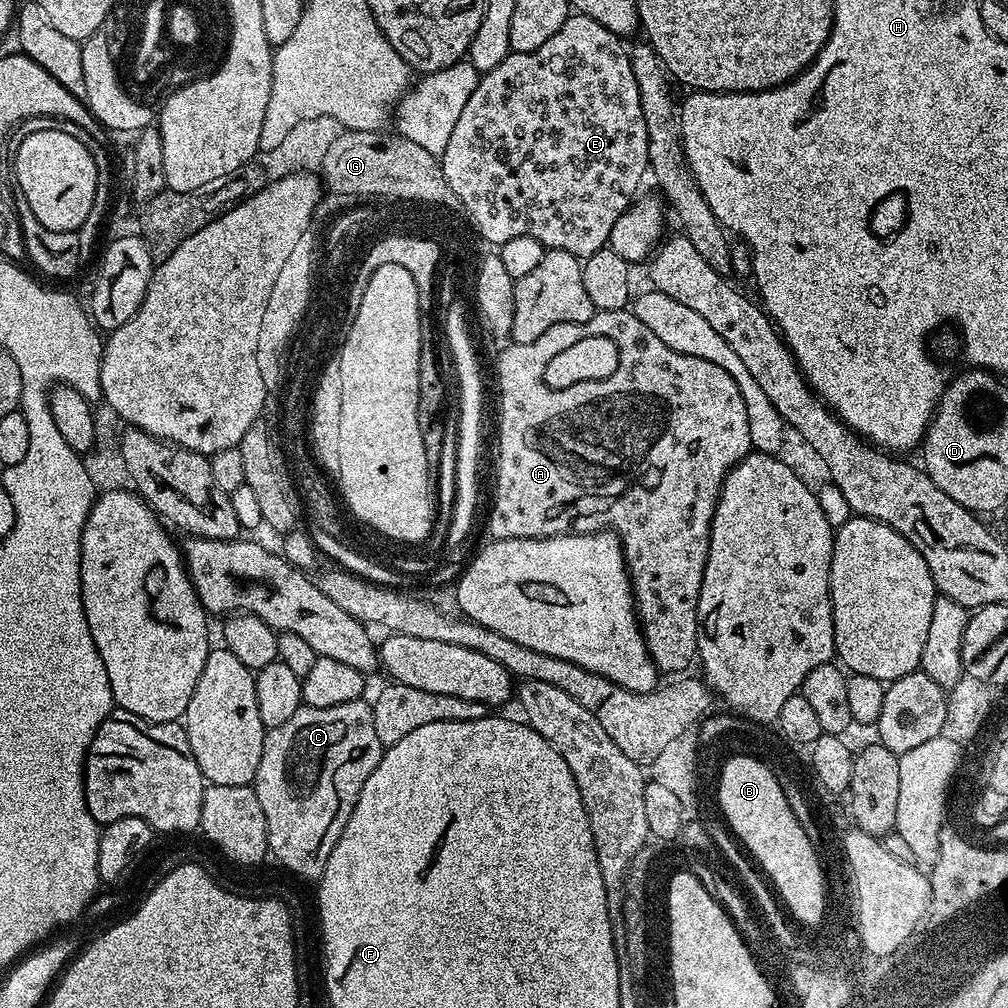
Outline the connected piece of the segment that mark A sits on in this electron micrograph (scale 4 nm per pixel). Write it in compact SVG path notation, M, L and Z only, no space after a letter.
M619 308L619 309L618 309L618 310L614 310L614 311L613 311L613 312L601 312L601 311L597 311L597 312L596 312L596 313L595 313L595 314L594 314L594 315L592 315L592 317L591 317L591 318L589 318L589 319L588 319L588 320L587 320L587 321L586 321L586 322L562 322L562 323L561 323L561 324L559 324L559 325L558 325L558 326L550 326L550 330L546 330L546 334L542 334L542 335L541 335L541 336L540 336L540 337L538 337L538 338L534 338L534 342L526 342L526 343L525 343L525 344L514 344L514 343L509 343L509 344L508 344L508 345L507 345L507 347L508 347L508 348L504 348L504 349L502 349L502 350L501 350L501 352L500 352L500 357L498 357L498 358L497 358L497 360L496 360L496 384L497 384L497 386L498 386L498 387L500 387L500 457L498 457L498 458L497 458L497 460L496 460L496 497L494 497L494 498L493 498L493 500L492 500L492 513L490 513L490 514L489 514L489 516L488 516L488 532L489 532L489 534L490 534L490 535L489 535L489 537L491 537L491 539L492 539L492 540L533 540L533 539L534 539L534 538L542 538L542 537L544 537L544 536L563 536L563 535L565 535L565 534L579 534L579 533L582 533L582 532L602 532L602 531L605 531L605 530L611 530L611 531L613 531L613 532L615 532L615 533L616 533L616 535L617 535L617 536L619 536L619 538L620 538L620 548L621 548L621 549L622 549L622 551L623 551L623 552L624 552L624 567L625 567L625 568L627 568L627 569L628 569L628 578L629 578L629 580L631 580L631 581L632 581L632 596L633 596L633 598L634 598L634 599L636 599L636 615L637 615L637 616L639 616L639 617L640 617L640 626L641 626L641 628L643 628L643 629L644 629L644 640L645 640L645 641L646 641L646 642L647 642L647 644L648 644L648 652L649 652L649 653L651 653L651 655L652 655L652 658L653 658L653 660L655 660L655 661L656 661L656 667L657 667L657 669L659 669L659 671L660 671L660 672L661 672L661 673L664 673L664 672L676 672L676 673L672 673L672 674L684 674L684 673L687 673L687 672L688 672L688 671L689 671L689 669L691 669L691 668L688 668L688 667L690 667L690 666L691 666L691 664L692 664L692 660L693 660L693 664L694 664L694 661L695 661L695 660L696 660L696 659L697 659L697 656L698 656L698 653L697 653L697 651L696 651L696 647L697 647L697 646L698 646L698 638L699 638L699 637L700 637L700 633L701 633L701 631L700 631L700 620L699 620L699 619L698 619L698 618L697 618L697 617L696 617L696 615L697 615L697 614L698 614L698 598L699 598L699 597L700 597L700 591L701 591L701 590L702 590L702 578L703 578L703 577L704 577L704 571L705 571L705 570L706 570L706 558L707 558L707 557L708 557L708 551L709 551L709 550L710 550L710 538L711 538L711 537L712 537L712 519L713 519L713 518L714 518L714 514L715 514L715 513L716 513L716 507L717 507L717 506L718 506L718 502L719 502L719 501L720 501L720 491L721 491L721 490L722 490L722 486L723 486L723 485L724 485L724 479L725 479L725 478L726 478L726 474L727 474L727 473L728 473L728 471L729 471L729 470L731 470L731 468L733 468L733 467L734 467L734 466L735 466L735 465L736 465L736 464L739 464L739 463L740 463L740 461L741 461L741 460L743 460L743 459L744 459L744 457L745 457L745 456L747 456L747 455L748 455L748 453L749 453L749 452L751 452L751 451L753 451L753 446L752 446L752 443L751 443L751 442L750 442L750 418L746 418L746 402L745 402L745 401L744 401L744 399L743 399L743 398L742 398L742 390L738 390L738 382L734 382L734 378L730 378L730 374L726 374L726 370L722 370L722 366L714 366L714 362L706 362L706 358L698 358L698 357L697 357L697 356L691 356L691 355L690 355L690 354L682 354L682 353L681 353L681 352L679 352L679 351L678 351L678 350L670 350L670 346L666 346L666 342L662 342L662 338L658 338L658 334L654 334L654 330L650 330L650 326L646 326L646 325L645 325L645 324L644 324L644 323L642 323L642 322L641 322L641 320L639 320L639 318L637 318L637 316L636 316L636 313L635 313L635 311L632 311L632 310L625 310L625 309L623 309L623 308Z

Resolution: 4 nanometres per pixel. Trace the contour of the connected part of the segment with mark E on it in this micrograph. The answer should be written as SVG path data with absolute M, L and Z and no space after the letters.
M572 14L566 22L562 22L562 30L558 30L558 34L551 36L547 42L542 42L538 50L509 52L498 66L481 75L478 86L474 86L474 94L470 94L458 122L454 125L454 130L450 133L450 142L446 142L446 150L438 159L446 182L466 208L473 229L476 232L480 231L481 238L489 240L493 246L510 242L510 238L529 236L538 238L538 242L542 242L545 249L566 250L581 258L587 258L590 254L602 250L608 244L610 230L614 230L614 222L618 222L618 218L637 199L641 191L640 183L643 182L644 176L646 180L646 173L649 171L646 118L642 118L638 82L634 82L634 70L630 66L625 41L606 30L602 22L589 16Z

